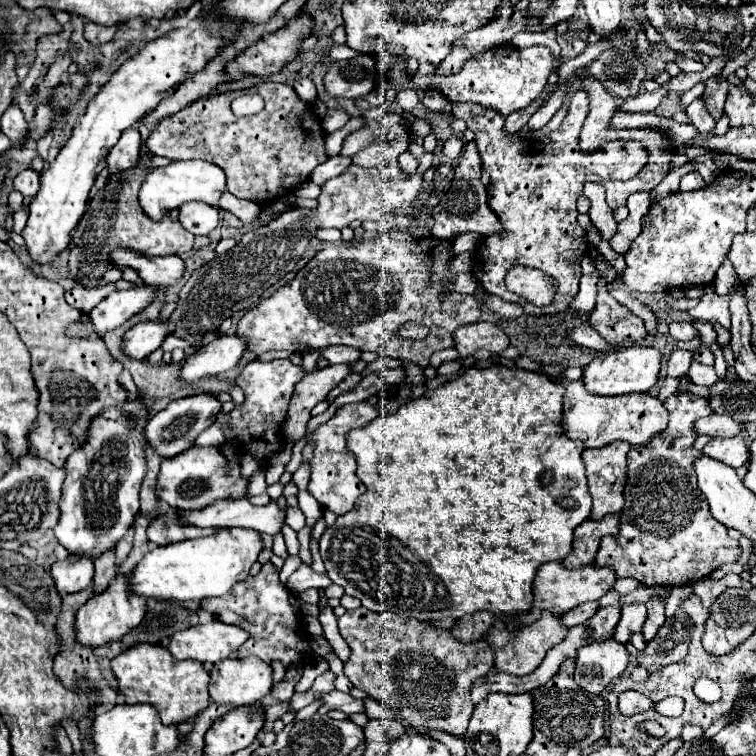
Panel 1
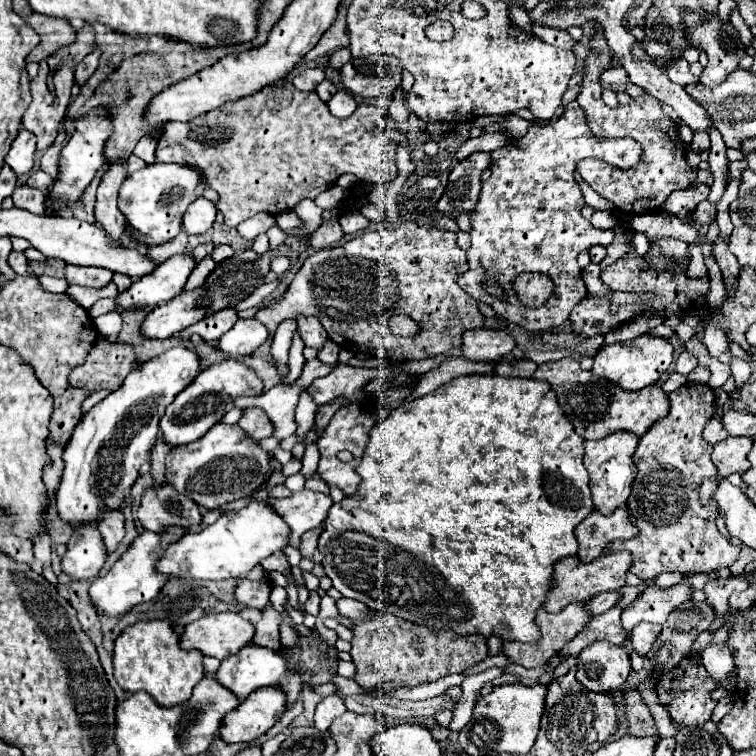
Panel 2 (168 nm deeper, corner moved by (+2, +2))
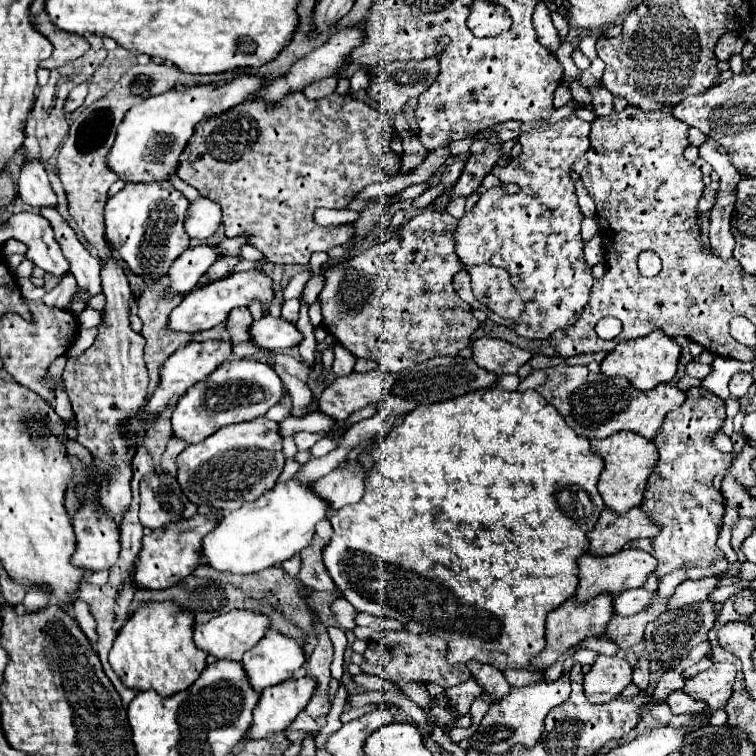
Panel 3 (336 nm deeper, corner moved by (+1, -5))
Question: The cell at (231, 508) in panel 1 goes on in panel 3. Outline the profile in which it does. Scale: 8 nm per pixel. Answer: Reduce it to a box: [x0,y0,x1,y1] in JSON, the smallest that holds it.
[315,459,367,511]

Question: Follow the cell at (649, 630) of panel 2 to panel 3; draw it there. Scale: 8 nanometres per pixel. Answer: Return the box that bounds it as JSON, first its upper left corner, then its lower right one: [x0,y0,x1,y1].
[633,659,651,691]

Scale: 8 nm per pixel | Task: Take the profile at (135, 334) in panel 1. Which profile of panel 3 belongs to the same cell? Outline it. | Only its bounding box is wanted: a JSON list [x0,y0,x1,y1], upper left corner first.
[169,269,275,333]

